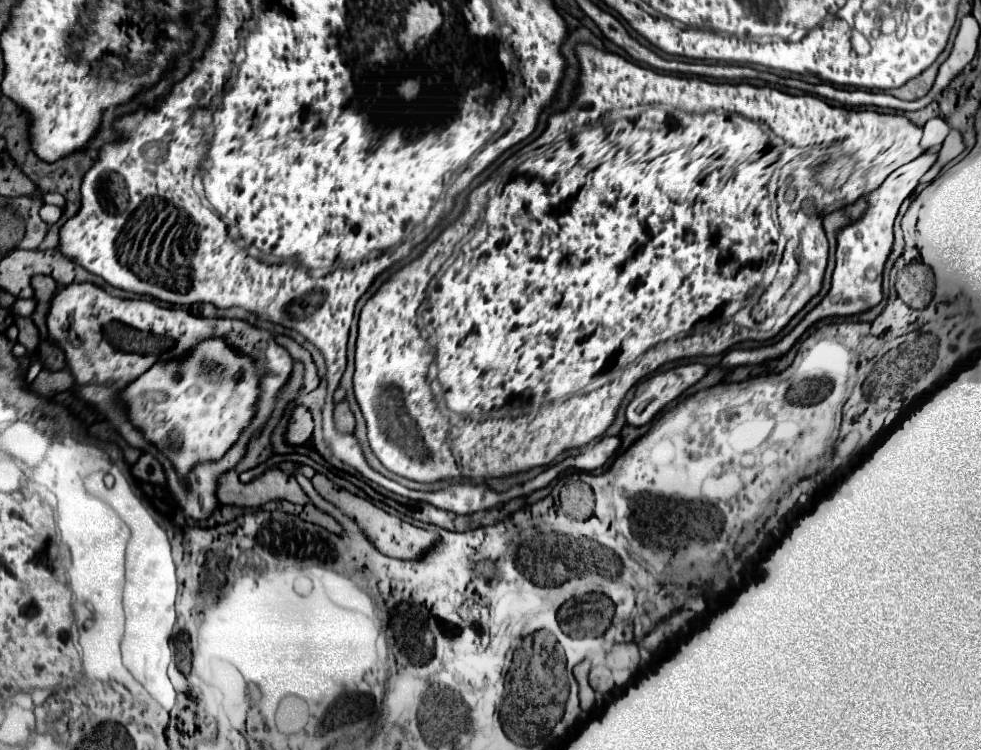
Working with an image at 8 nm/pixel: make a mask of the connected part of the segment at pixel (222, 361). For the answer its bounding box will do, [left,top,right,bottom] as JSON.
[124,339,258,475]

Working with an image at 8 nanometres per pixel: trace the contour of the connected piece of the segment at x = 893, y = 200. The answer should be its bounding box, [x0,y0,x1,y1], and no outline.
[724,153,938,367]

